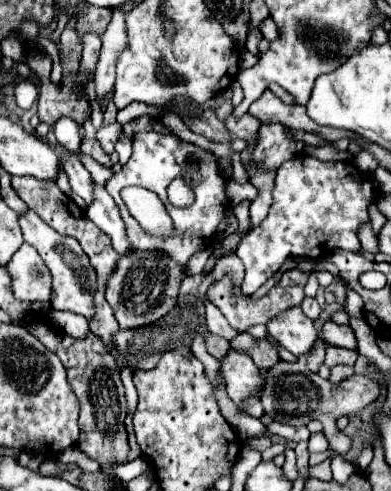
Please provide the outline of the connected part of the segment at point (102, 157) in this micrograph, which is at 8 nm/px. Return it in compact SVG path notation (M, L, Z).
M87 120L83 124L85 130L85 138L81 142L81 152L90 155L98 163L111 168L113 163L110 160L110 156L100 146L99 142L95 138L97 130L93 127L91 120Z

